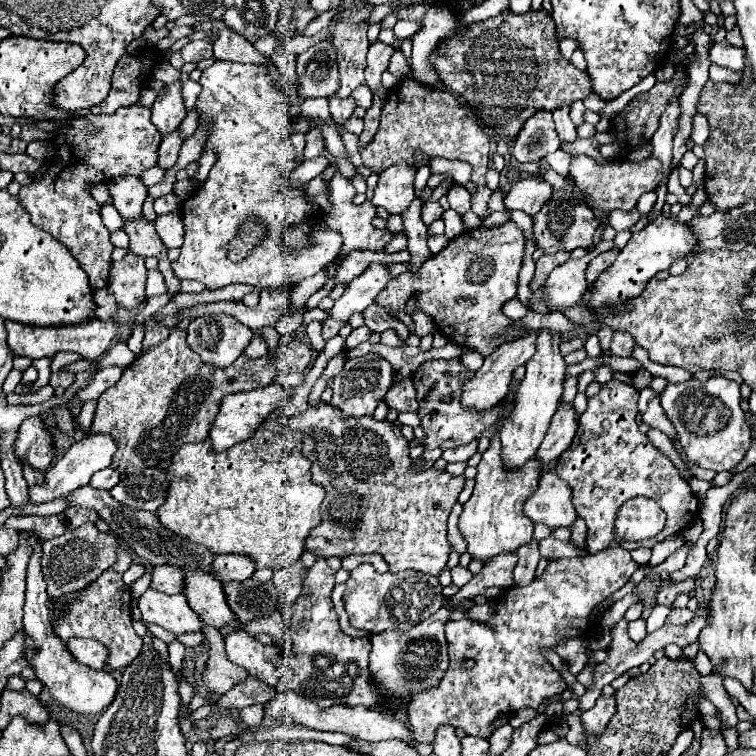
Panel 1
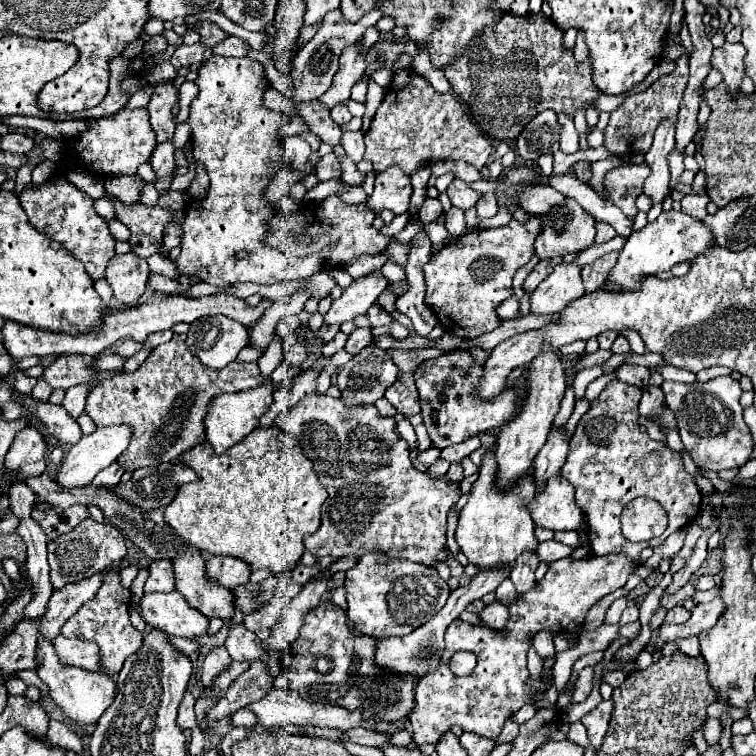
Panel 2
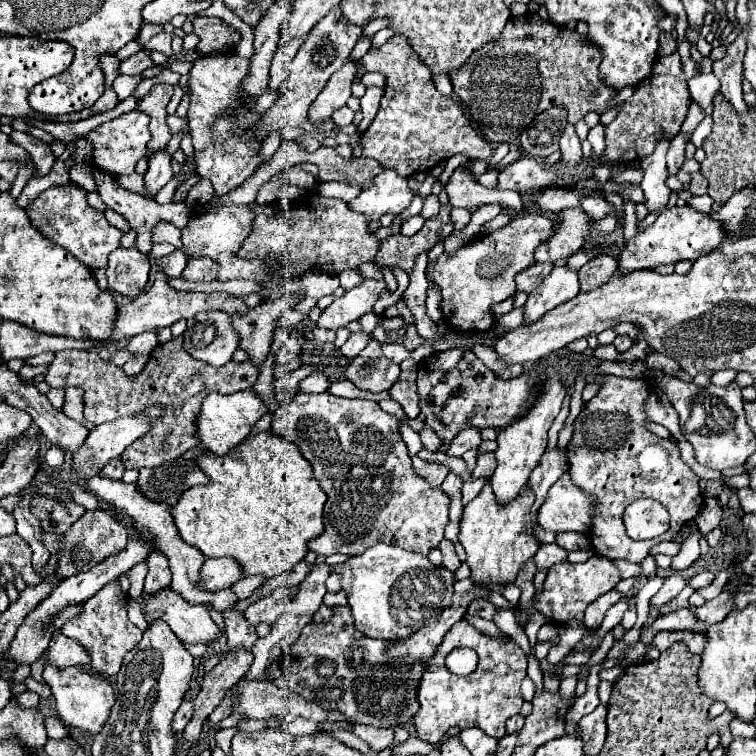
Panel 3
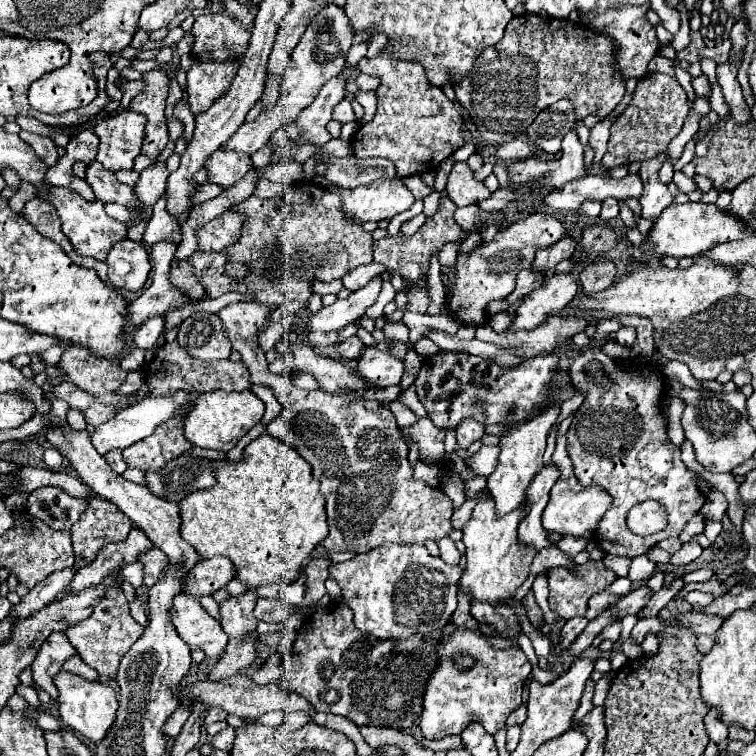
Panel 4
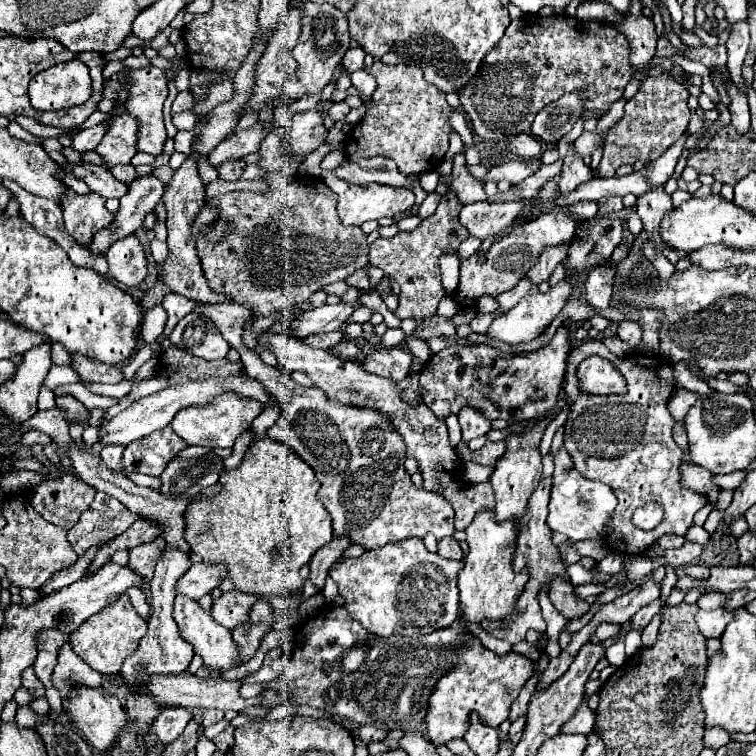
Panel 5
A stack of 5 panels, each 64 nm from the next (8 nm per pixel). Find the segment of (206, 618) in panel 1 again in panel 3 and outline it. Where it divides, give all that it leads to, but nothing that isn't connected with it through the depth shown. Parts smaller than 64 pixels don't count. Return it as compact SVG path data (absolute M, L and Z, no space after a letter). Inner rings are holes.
M98 472L96 476L92 476L92 480L88 480L86 486L88 486L88 490L90 490L96 498L106 500L106 502L110 502L112 506L120 508L120 512L124 512L128 518L132 518L132 522L136 524L136 528L146 530L146 532L152 536L154 546L156 546L160 552L164 552L164 554L168 556L168 560L170 560L170 570L172 570L172 584L170 584L170 588L172 588L174 592L178 592L180 596L184 596L184 598L186 598L188 602L192 602L192 604L212 604L212 606L214 606L216 610L220 610L220 612L224 612L226 608L230 608L230 606L236 602L236 596L232 594L230 588L216 592L198 590L196 582L198 582L198 572L200 572L200 566L202 566L202 562L204 562L204 556L202 556L202 552L200 552L198 548L186 544L186 542L180 538L180 534L176 532L176 524L174 524L172 514L170 514L170 512L172 512L172 506L168 506L168 504L156 504L154 500L146 498L146 496L138 490L136 484L124 484L122 480L110 480L110 478L106 478L106 476L100 476L100 472Z

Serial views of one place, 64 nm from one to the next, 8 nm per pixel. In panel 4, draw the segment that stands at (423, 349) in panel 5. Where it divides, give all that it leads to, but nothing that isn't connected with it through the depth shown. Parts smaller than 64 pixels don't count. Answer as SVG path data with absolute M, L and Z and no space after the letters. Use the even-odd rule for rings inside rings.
M386 321L383 329L385 339L402 341L408 345L409 349L411 348L414 350L414 347L410 343L410 340L408 338L408 327L402 321L396 323Z

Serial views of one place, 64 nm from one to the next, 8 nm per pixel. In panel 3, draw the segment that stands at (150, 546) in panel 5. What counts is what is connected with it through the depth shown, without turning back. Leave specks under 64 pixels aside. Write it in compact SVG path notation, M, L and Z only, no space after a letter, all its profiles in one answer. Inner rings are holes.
M150 552L146 558L148 564L148 574L144 582L144 590L154 594L162 588L170 586L170 568L168 568L168 558L162 552Z

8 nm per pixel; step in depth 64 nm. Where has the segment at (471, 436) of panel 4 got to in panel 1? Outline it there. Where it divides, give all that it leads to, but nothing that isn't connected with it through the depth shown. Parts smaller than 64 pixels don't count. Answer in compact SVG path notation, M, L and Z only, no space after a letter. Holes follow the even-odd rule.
M472 440L470 444L464 444L460 448L448 448L442 452L442 458L446 462L466 462L478 448L478 440Z

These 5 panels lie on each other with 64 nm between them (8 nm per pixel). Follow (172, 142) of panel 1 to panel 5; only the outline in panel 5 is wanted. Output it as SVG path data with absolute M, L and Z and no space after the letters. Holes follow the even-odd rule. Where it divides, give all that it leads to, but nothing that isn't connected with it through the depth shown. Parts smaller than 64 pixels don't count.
M152 174L136 178L128 186L126 196L120 198L120 210L114 216L114 222L92 236L92 240L88 242L88 250L96 256L102 256L112 242L134 234L134 230L138 230L144 222L146 214L162 198L162 194L164 186L160 186L160 180L156 180Z

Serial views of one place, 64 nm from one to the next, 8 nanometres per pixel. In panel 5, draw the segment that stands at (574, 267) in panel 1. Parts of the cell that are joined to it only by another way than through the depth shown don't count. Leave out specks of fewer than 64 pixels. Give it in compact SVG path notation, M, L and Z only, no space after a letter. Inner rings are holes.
M560 280L556 286L552 286L546 294L542 292L534 292L534 294L528 294L520 300L520 304L516 304L512 310L500 314L494 318L494 322L490 324L488 332L486 332L486 338L488 340L498 340L498 342L504 342L504 344L522 344L522 342L532 342L534 338L538 338L544 328L560 314L560 310L564 308L568 296L572 292L572 286L570 282L566 280Z

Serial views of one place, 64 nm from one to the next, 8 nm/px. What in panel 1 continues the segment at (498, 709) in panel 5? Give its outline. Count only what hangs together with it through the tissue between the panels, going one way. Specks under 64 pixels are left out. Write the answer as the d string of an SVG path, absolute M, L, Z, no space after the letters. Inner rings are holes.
M612 546L598 554L552 560L544 574L530 586L512 586L496 604L496 618L490 622L458 620L446 624L450 666L442 680L412 696L406 714L414 740L432 744L442 724L464 728L470 736L492 736L494 720L524 706L538 708L544 698L566 688L560 674L540 656L540 648L554 648L562 638L584 636L588 616L596 604L622 588L640 568L628 550ZM464 658L476 658L474 670L462 666Z

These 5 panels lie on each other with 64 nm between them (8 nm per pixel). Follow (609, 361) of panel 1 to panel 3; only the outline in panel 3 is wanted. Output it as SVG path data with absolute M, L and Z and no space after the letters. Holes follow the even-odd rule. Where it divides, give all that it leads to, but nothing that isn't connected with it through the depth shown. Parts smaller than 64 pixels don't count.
M654 350L648 352L646 364L648 364L648 368L656 368L656 370L660 370L660 372L664 372L664 374L676 374L676 372L682 370L676 360L672 360L672 358L664 356L664 354L658 354L658 352L654 352Z

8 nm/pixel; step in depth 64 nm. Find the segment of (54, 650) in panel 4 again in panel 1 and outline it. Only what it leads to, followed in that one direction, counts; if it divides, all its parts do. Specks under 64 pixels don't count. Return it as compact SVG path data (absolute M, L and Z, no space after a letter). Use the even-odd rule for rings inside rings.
M70 638L66 642L68 652L74 656L74 660L78 664L84 664L92 670L102 670L104 668L104 660L108 650L96 642L96 640L78 640L78 638Z

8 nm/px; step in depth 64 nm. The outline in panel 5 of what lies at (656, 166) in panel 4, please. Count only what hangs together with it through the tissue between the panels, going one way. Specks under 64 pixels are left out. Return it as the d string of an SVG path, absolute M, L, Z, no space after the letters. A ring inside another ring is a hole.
M654 188L652 192L646 192L644 196L638 198L636 212L644 224L644 232L648 234L648 240L652 242L654 250L662 252L666 244L660 238L660 224L662 218L672 212L672 198L662 188Z

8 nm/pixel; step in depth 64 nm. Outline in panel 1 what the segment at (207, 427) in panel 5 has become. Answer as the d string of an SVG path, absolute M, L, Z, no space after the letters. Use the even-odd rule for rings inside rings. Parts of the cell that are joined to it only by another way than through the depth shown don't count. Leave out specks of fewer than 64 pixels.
M272 382L272 384L264 386L264 388L256 388L256 390L250 390L250 392L236 392L236 394L224 396L222 402L220 402L218 414L216 414L214 422L212 422L212 428L210 428L210 440L212 440L214 452L222 452L228 446L234 446L234 444L242 442L242 440L250 438L252 432L256 432L256 428L266 420L270 410L276 404L282 404L290 396L292 396L292 390L280 386L278 382Z

